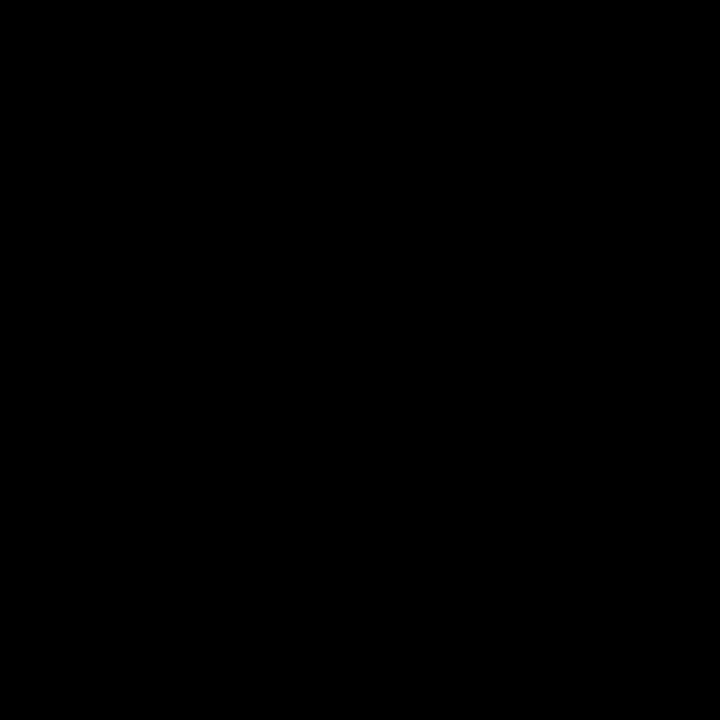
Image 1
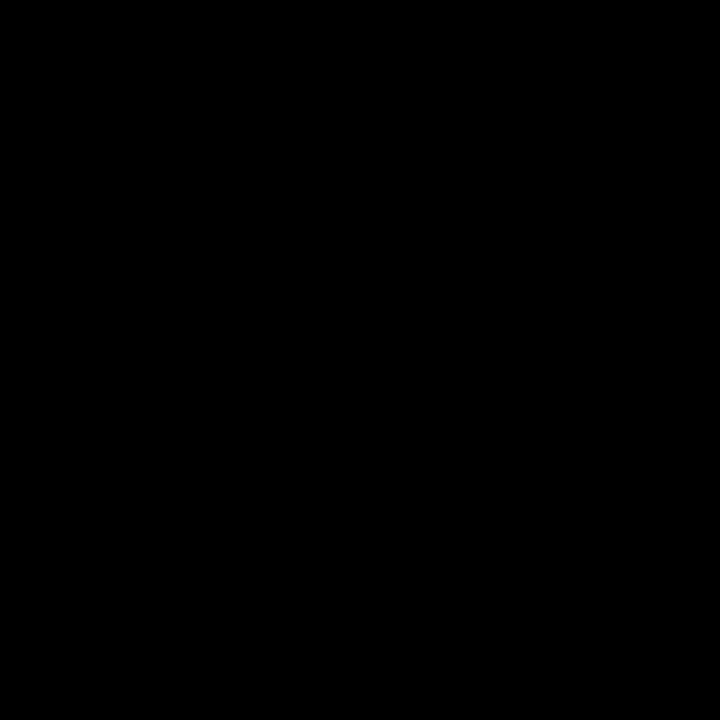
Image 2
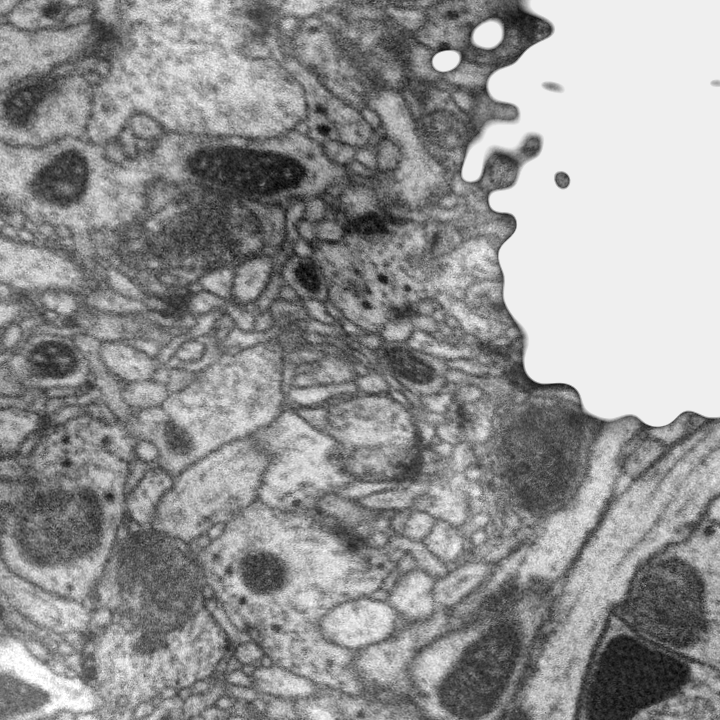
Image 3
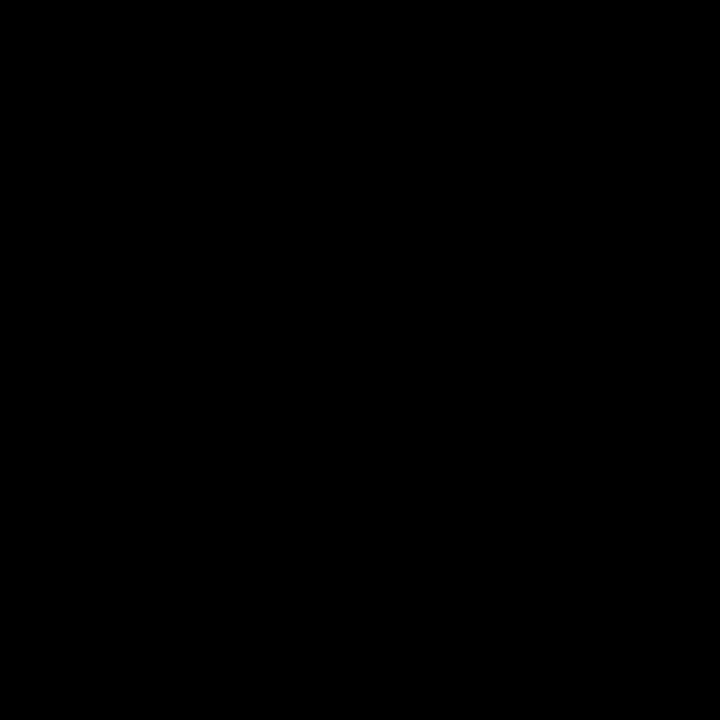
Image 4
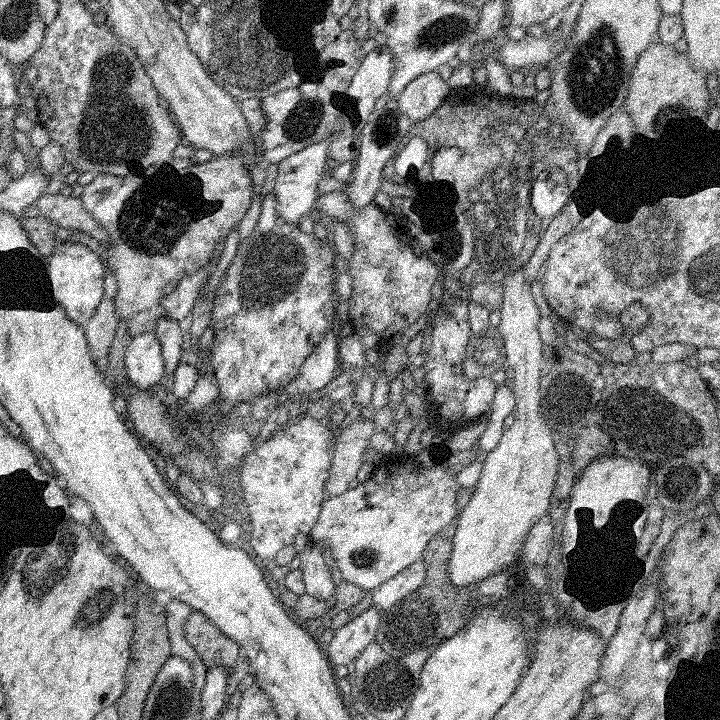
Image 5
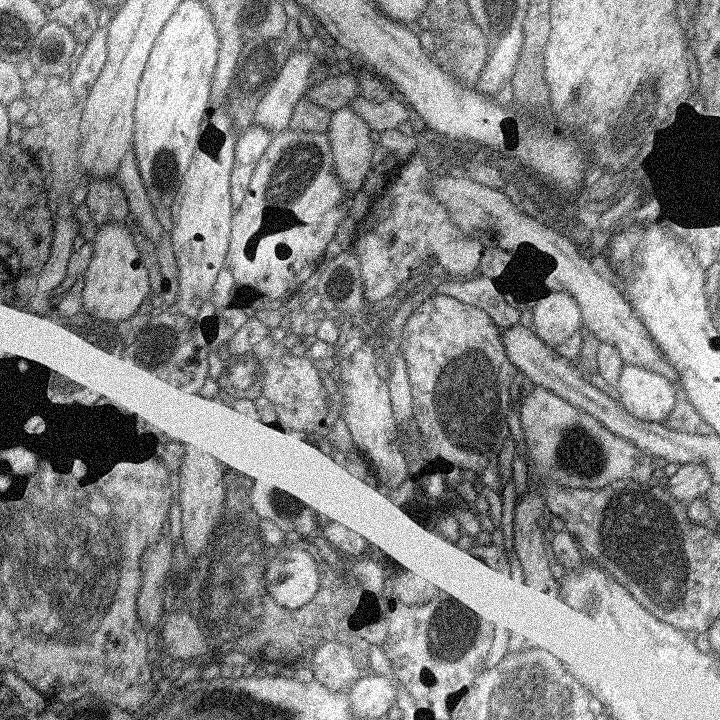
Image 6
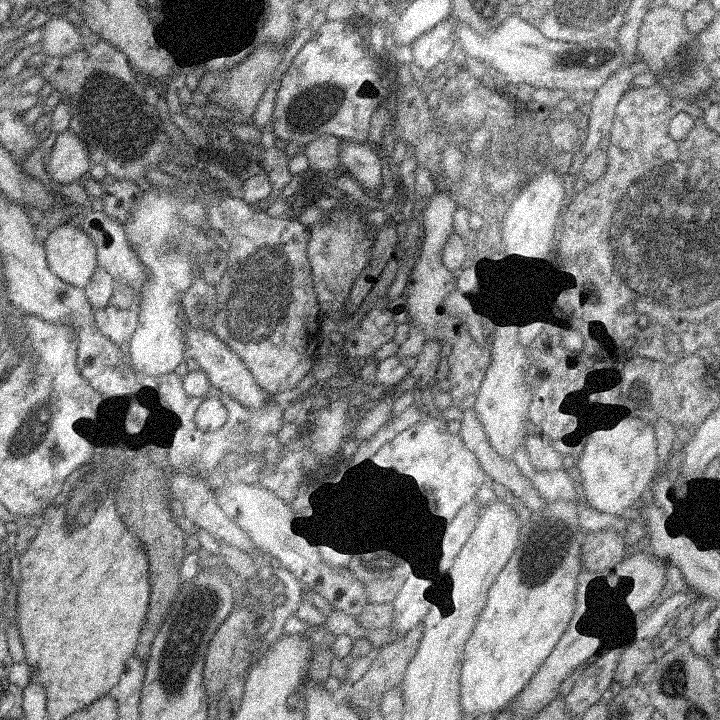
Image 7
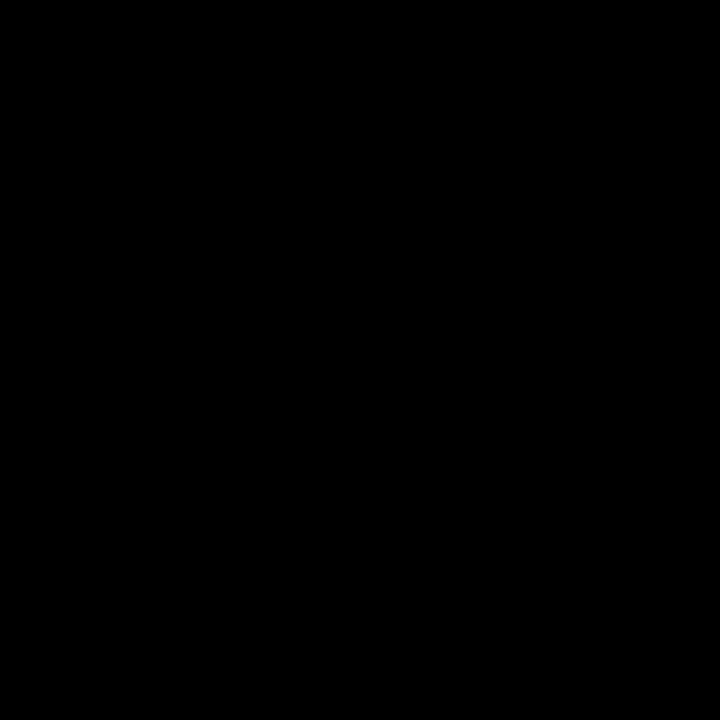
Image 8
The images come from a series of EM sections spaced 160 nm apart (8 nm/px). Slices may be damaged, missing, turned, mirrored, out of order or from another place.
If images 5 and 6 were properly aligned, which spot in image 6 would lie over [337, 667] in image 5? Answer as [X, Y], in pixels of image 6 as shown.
[317, 26]

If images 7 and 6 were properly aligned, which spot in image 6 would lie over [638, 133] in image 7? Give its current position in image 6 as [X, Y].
[118, 668]

